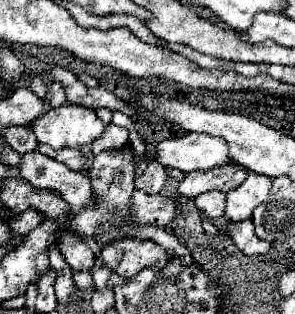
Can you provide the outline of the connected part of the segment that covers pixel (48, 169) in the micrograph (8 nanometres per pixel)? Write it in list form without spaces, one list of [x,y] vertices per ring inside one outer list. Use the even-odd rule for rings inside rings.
[[[30,151],[22,155],[20,165],[20,177],[30,181],[36,189],[56,189],[62,193],[62,199],[72,207],[77,214],[94,199],[94,193],[90,191],[90,179],[86,179],[84,173],[70,171],[64,163],[50,159],[38,151]]]

